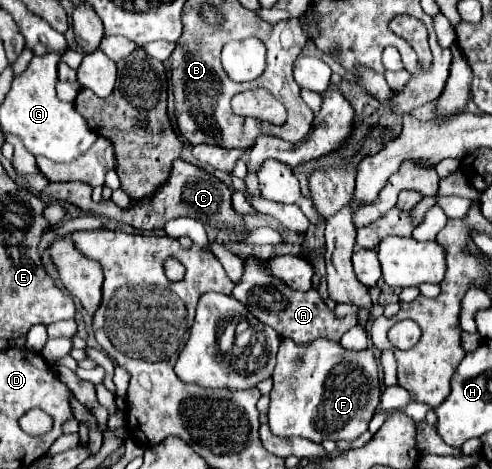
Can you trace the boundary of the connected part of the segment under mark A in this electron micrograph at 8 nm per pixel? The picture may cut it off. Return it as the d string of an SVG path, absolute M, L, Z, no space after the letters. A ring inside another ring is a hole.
M246 257L244 261L244 275L240 277L238 285L234 285L232 297L238 299L246 309L264 325L270 325L280 337L290 337L294 343L310 343L318 337L330 337L332 341L338 341L350 327L356 325L356 315L336 317L332 309L324 303L320 293L316 289L310 289L306 293L296 291L288 287L282 279L274 277L266 269L266 261L260 257Z

